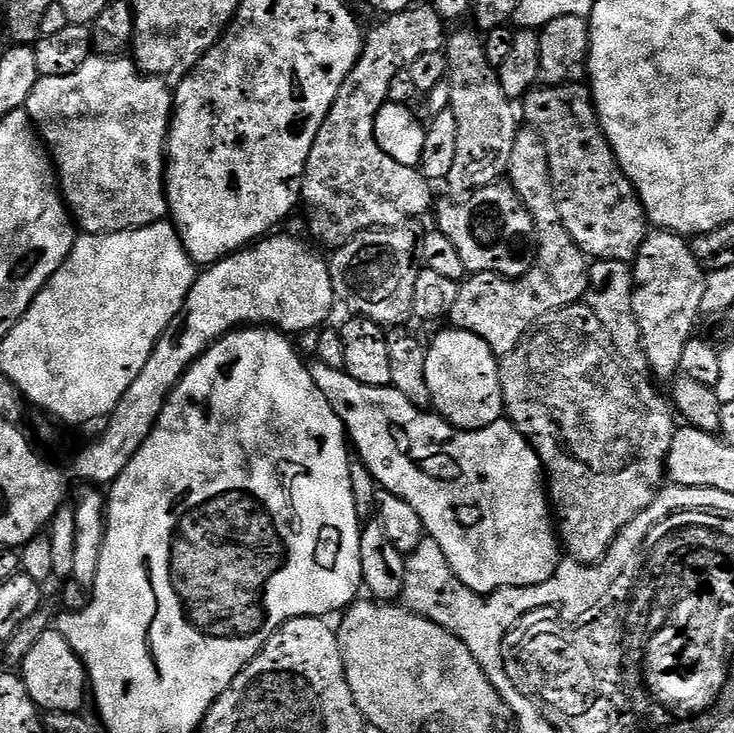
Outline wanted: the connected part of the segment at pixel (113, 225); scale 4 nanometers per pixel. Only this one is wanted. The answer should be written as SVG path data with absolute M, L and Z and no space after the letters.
M93 54L78 70L41 75L30 94L26 111L56 165L58 183L69 213L85 233L138 230L169 215L166 149L173 107L173 89L159 76L144 75L124 56Z

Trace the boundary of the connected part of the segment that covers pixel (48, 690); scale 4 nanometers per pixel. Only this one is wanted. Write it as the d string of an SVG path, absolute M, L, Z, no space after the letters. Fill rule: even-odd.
M63 631L44 632L24 656L22 667L24 667L24 672L22 671L24 685L37 708L45 713L52 711L83 713L85 711L84 691L86 693L89 691L90 681L83 662L70 646L70 642L66 642Z

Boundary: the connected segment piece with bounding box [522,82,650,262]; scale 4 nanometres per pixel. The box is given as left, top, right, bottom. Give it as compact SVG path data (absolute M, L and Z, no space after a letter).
M583 83L549 84L537 86L522 101L522 116L527 127L532 128L540 137L548 151L553 173L560 173L562 165L568 167L567 182L576 184L576 212L562 211L562 222L566 230L580 246L584 255L597 260L635 261L642 242L650 231L650 221L644 215L644 206L637 196L628 175L620 169L620 162L612 153L612 147L600 128L600 120L596 116L596 104L592 101L592 89Z

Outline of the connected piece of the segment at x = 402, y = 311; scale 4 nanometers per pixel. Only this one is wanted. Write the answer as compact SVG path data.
M401 226L399 228L377 228L370 232L359 232L352 240L346 241L346 243L338 249L335 249L331 253L328 260L330 278L333 280L333 290L335 292L335 299L345 304L349 308L349 313L357 316L364 316L368 320L373 320L375 324L381 326L404 326L408 319L413 319L414 313L412 307L414 306L414 286L416 285L416 274L418 271L418 249L420 247L420 236L418 232L412 229L412 226Z

